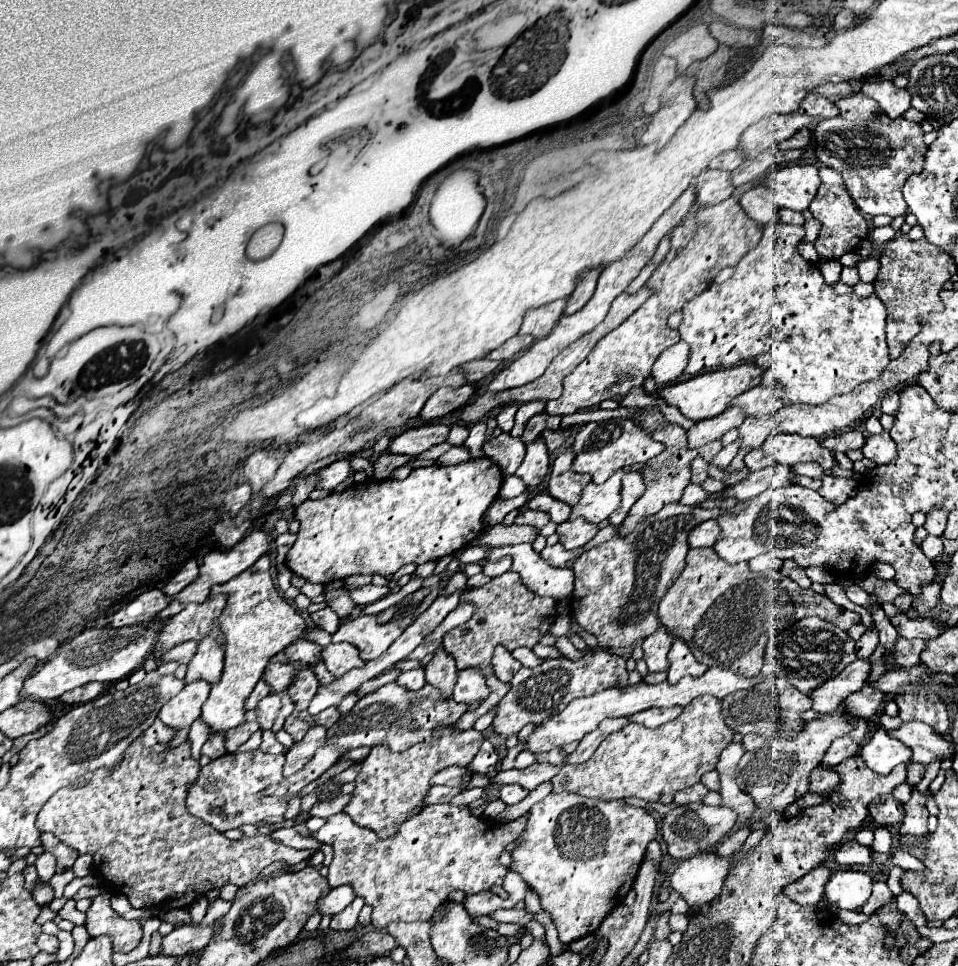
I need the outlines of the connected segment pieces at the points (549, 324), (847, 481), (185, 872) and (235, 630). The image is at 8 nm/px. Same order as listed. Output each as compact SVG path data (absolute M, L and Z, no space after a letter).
M563 298L557 302L549 302L537 310L531 310L529 314L525 314L519 334L531 334L533 338L547 336L553 330L553 326L557 324L557 320L561 318L565 306L567 306L567 300Z
M825 474L823 476L823 486L819 488L819 492L827 498L827 500L833 500L833 502L845 502L849 496L855 494L855 488L857 484L851 480L851 478L837 478L837 476L831 476L831 474Z
M155 720L151 728L137 738L129 750L125 750L123 760L113 770L95 770L91 780L81 788L64 787L58 790L43 806L36 819L36 826L41 832L53 832L61 842L79 854L93 856L95 872L105 878L105 884L111 886L113 892L123 892L133 908L183 908L193 904L199 896L209 894L215 888L225 884L245 886L261 874L265 866L271 862L283 860L287 864L303 862L311 858L317 850L324 854L323 865L329 866L333 859L333 849L322 844L317 849L295 850L267 834L257 834L253 838L229 840L223 834L209 828L199 818L193 818L185 808L185 798L189 794L189 786L197 782L197 774L201 770L199 760L191 756L191 742L183 742L181 746L171 746L173 730L165 726L161 720Z
M265 554L241 576L211 588L211 594L225 592L229 596L227 606L219 616L225 642L225 666L217 684L211 684L211 694L203 704L201 714L201 720L209 724L217 734L227 734L245 722L245 702L255 684L261 680L271 656L299 640L305 630L305 620L301 614L297 614L295 608L279 596L269 576L269 566L271 562Z

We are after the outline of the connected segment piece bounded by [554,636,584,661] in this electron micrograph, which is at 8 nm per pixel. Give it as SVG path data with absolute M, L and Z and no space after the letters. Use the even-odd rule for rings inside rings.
M558 637L554 645L565 657L577 661L583 657L583 652L577 650L571 641L566 637Z

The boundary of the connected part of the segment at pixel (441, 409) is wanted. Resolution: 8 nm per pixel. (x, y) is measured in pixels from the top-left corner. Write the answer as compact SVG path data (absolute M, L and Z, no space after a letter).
M465 384L465 386L459 386L459 388L443 386L425 402L425 406L421 410L421 416L425 420L439 418L443 414L453 412L459 406L465 406L471 396L473 396L473 386L471 384Z

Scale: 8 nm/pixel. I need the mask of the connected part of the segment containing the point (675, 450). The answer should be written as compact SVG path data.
M669 422L669 424L665 424L663 428L657 428L657 430L653 432L653 438L659 440L659 442L663 442L663 444L665 444L665 450L663 450L657 458L649 460L649 462L647 462L649 468L645 468L645 470L641 472L647 490L645 490L643 498L635 502L635 506L631 508L629 516L625 518L625 522L617 528L617 536L631 534L631 532L635 530L635 526L637 526L643 518L657 514L657 512L663 508L663 504L667 504L667 502L677 502L677 500L681 498L681 494L683 494L683 488L689 484L689 478L691 478L691 460L701 455L697 450L693 450L693 448L687 446L687 432L685 432L679 424L671 424L671 422Z

